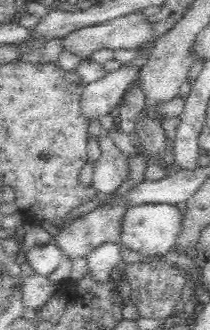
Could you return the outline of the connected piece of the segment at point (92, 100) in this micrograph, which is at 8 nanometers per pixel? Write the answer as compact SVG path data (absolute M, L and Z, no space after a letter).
M124 64L109 72L98 81L86 84L80 99L80 109L88 119L100 119L111 109L120 106L128 89L135 85L139 69L132 64Z

